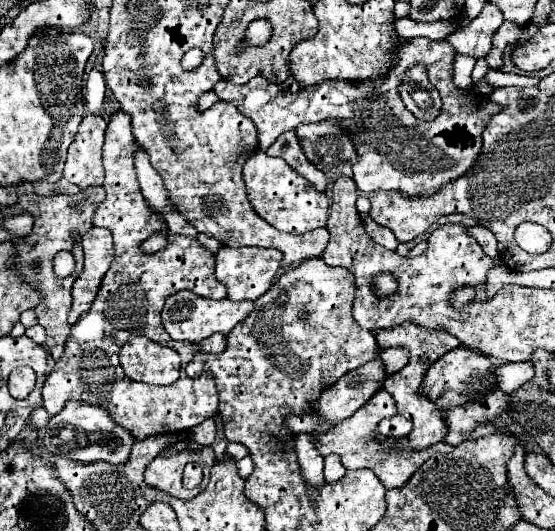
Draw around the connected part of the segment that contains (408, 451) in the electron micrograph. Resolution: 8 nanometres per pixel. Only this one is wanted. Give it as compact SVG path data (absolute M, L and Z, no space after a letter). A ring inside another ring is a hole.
M380 390L376 394L376 398L370 398L370 402L366 402L366 406L362 406L362 410L356 410L354 416L346 418L344 422L334 424L320 440L318 440L318 452L322 456L336 452L342 458L342 464L346 470L358 470L358 468L368 468L372 470L378 480L386 486L386 490L390 488L402 488L410 476L436 452L452 452L454 446L446 444L446 442L438 442L434 446L428 446L426 450L414 450L410 446L410 440L406 436L402 438L394 438L394 436L382 436L376 428L378 422L382 418L390 418L396 416L396 402L394 398L386 392Z

